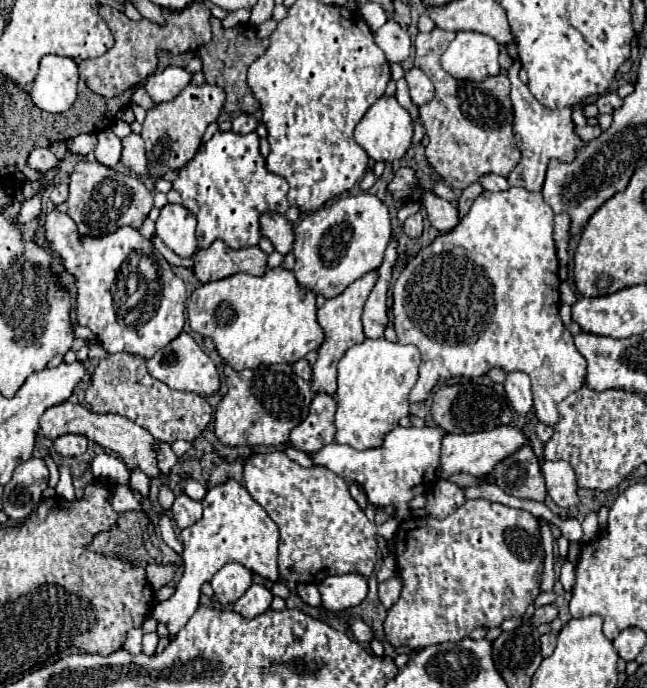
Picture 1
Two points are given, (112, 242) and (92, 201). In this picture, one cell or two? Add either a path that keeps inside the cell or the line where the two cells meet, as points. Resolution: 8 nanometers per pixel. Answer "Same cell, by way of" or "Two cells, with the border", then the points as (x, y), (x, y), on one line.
Two cells, with the border (57, 208), (75, 221), (79, 233), (84, 236), (102, 237), (107, 233), (114, 233), (114, 230), (122, 226), (129, 226), (139, 230)

